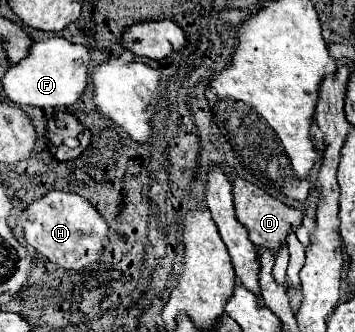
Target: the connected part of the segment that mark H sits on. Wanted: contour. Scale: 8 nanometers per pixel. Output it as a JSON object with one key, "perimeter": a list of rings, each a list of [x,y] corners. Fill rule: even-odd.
{"perimeter":[[[49,192],[31,202],[29,208],[19,214],[19,226],[23,228],[25,240],[47,260],[67,268],[79,266],[79,270],[99,262],[109,232],[109,222],[101,212],[75,192]]]}

